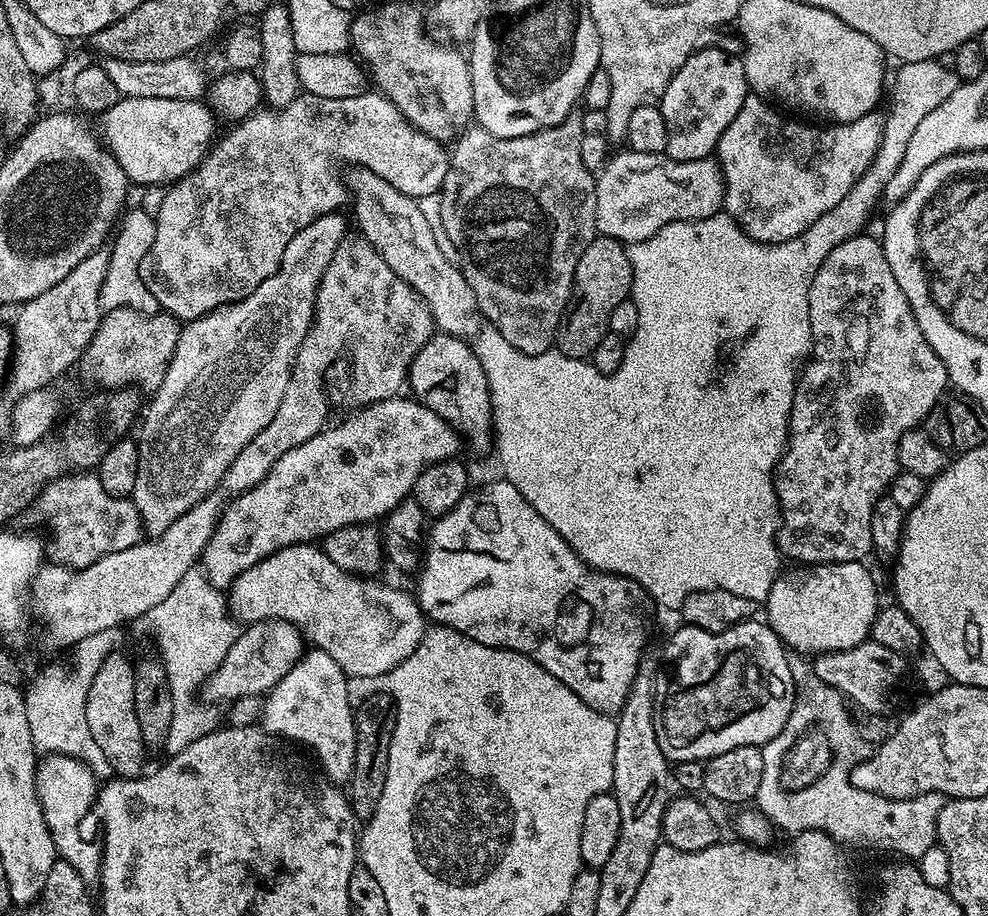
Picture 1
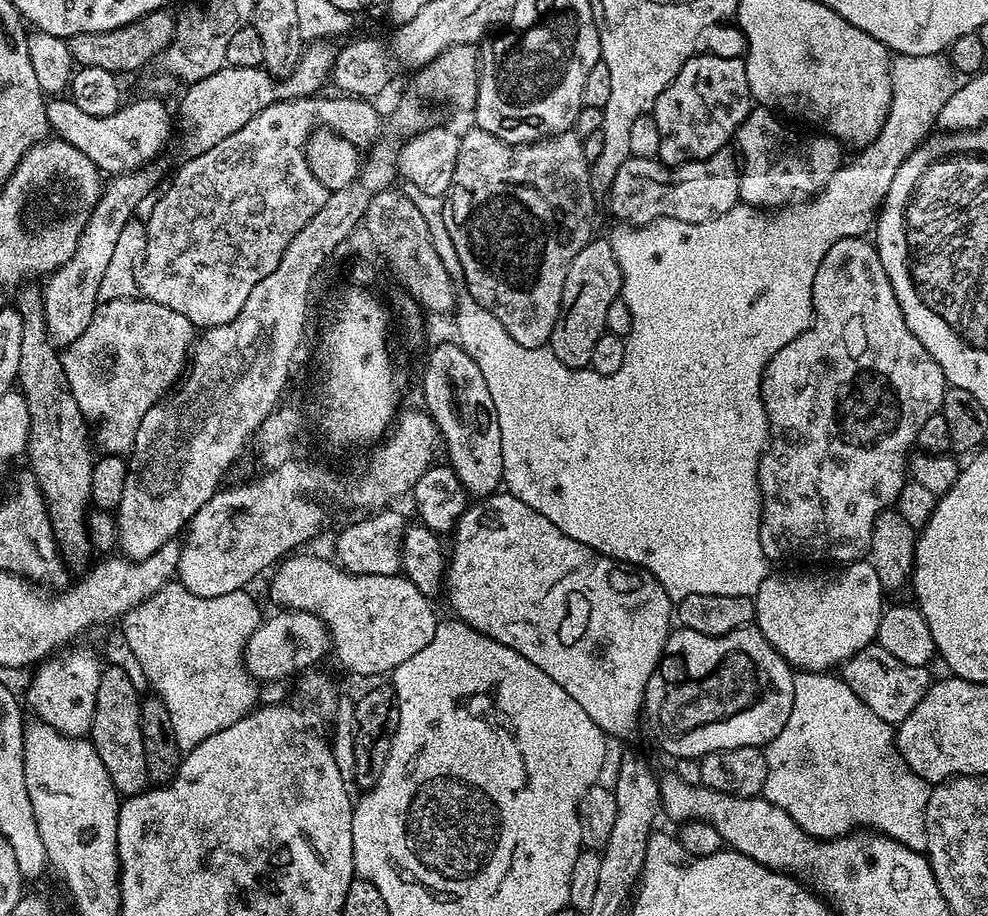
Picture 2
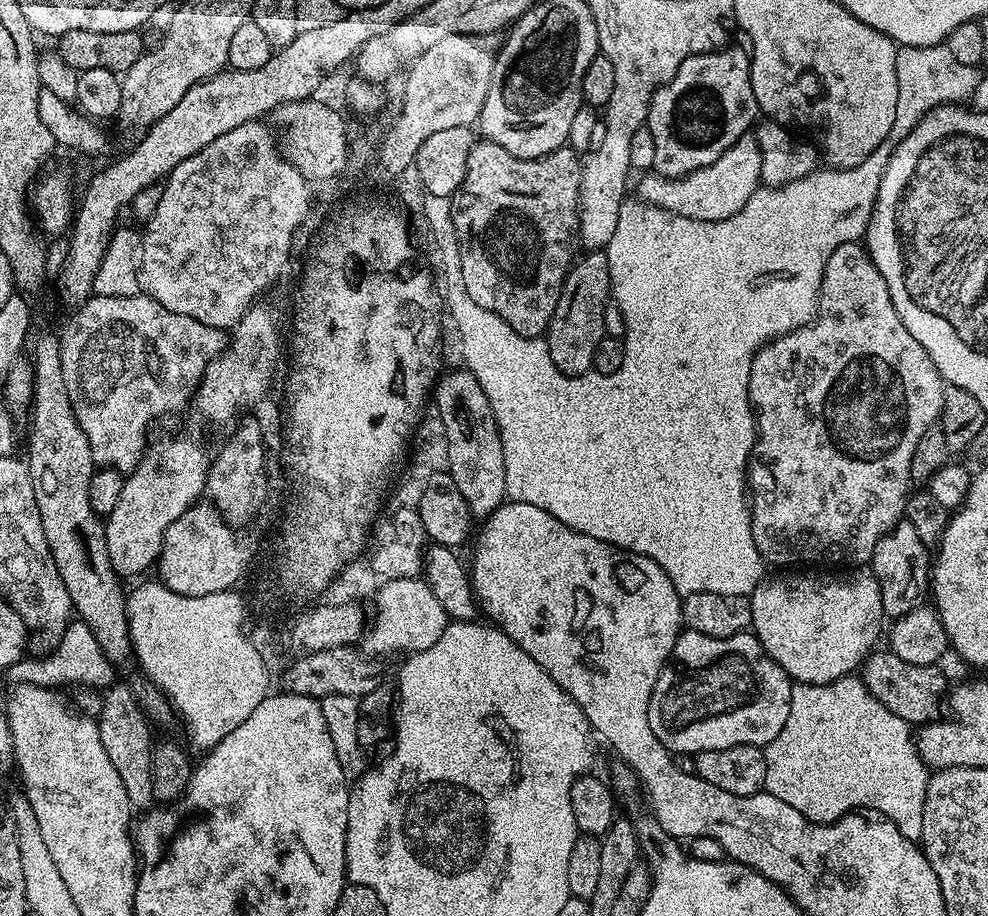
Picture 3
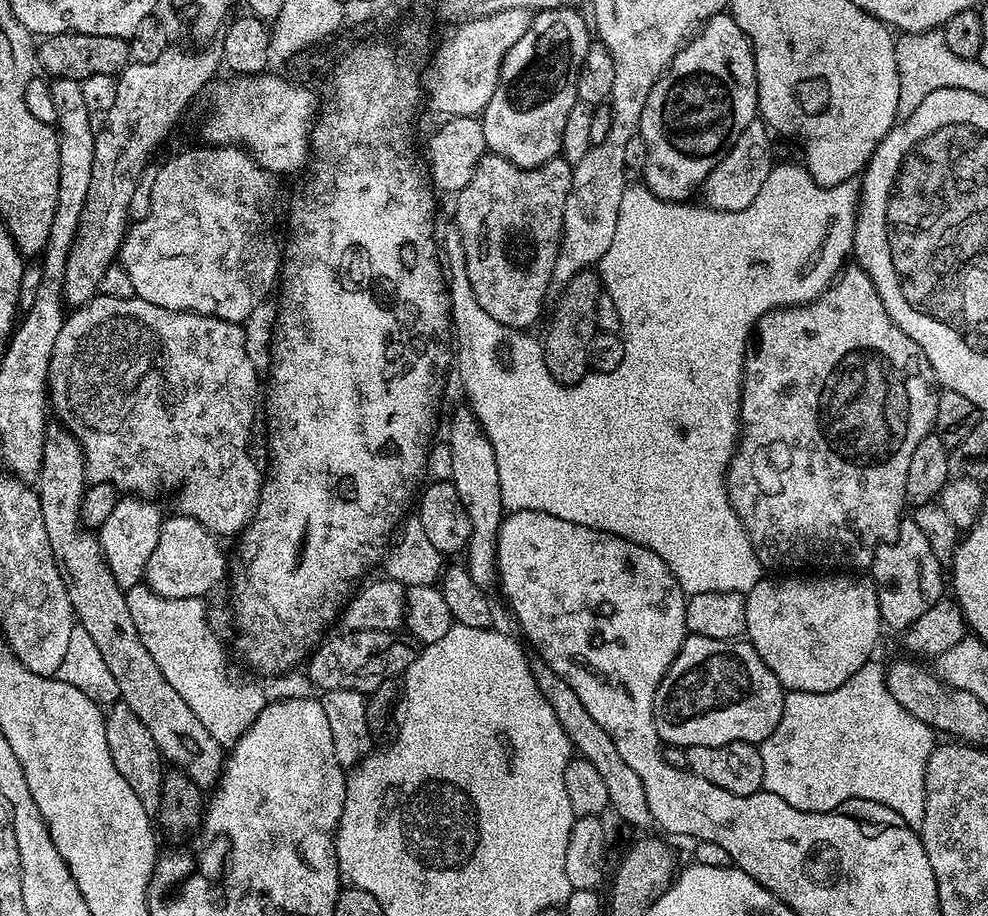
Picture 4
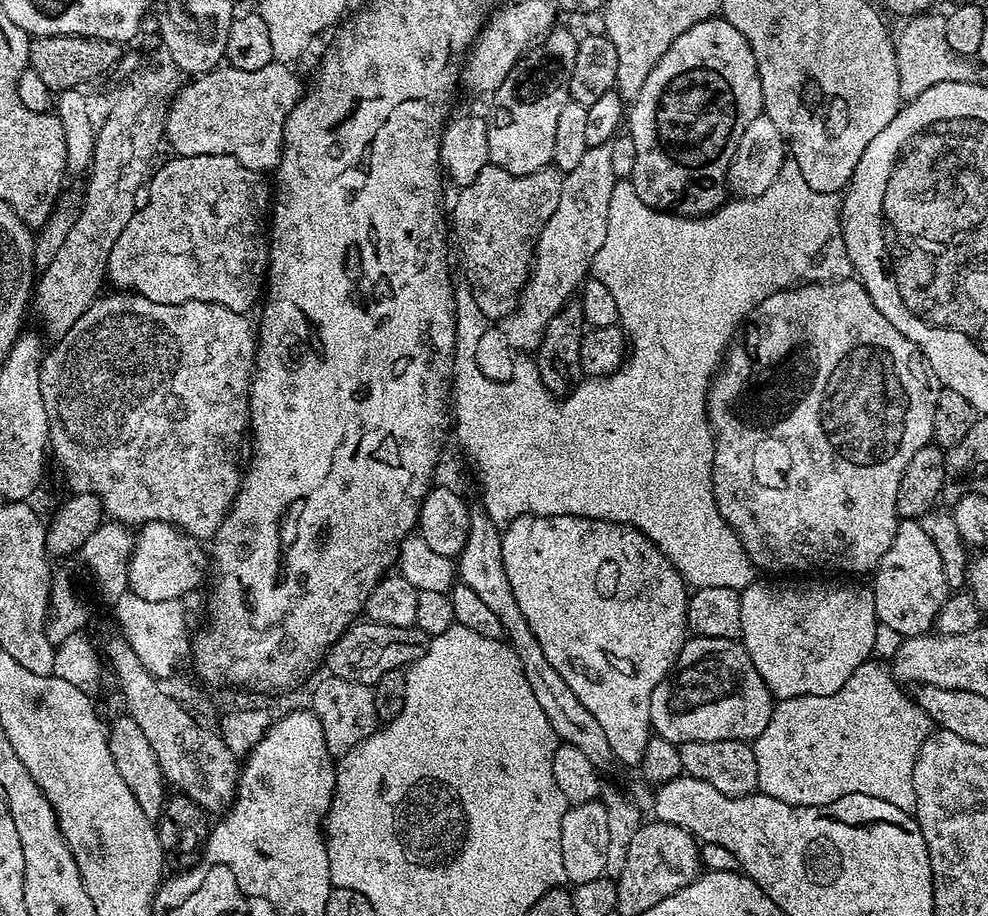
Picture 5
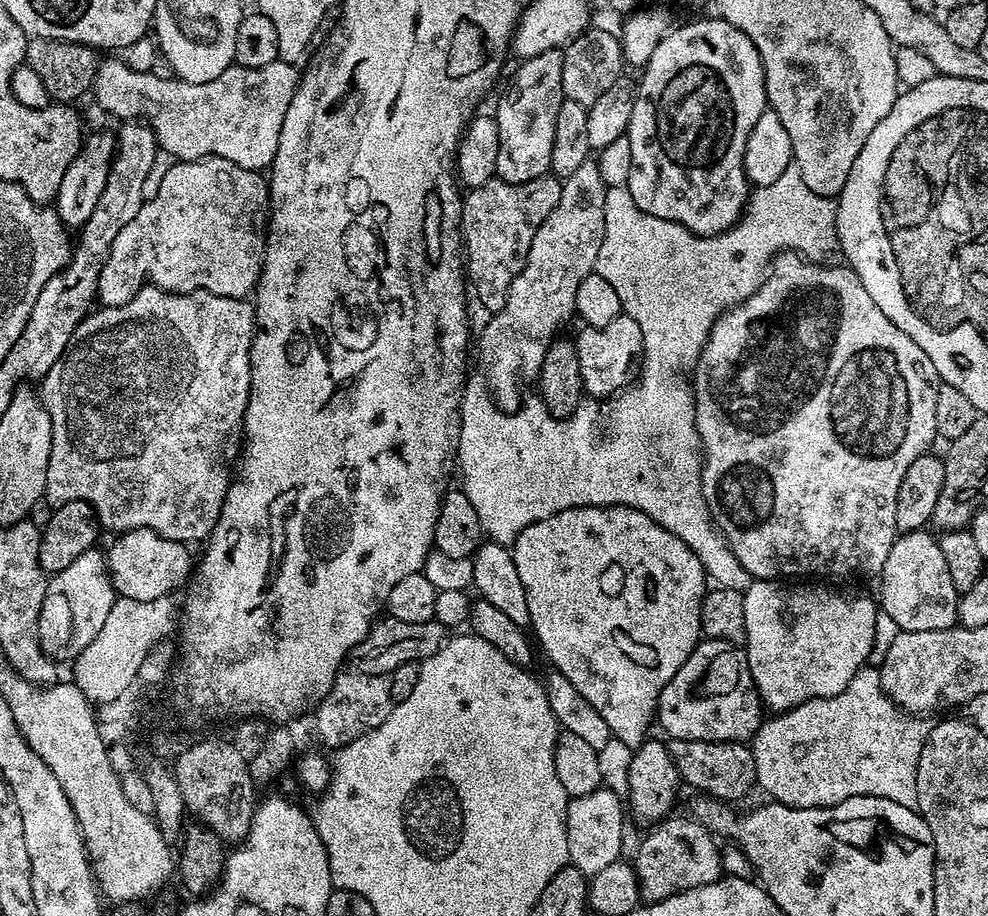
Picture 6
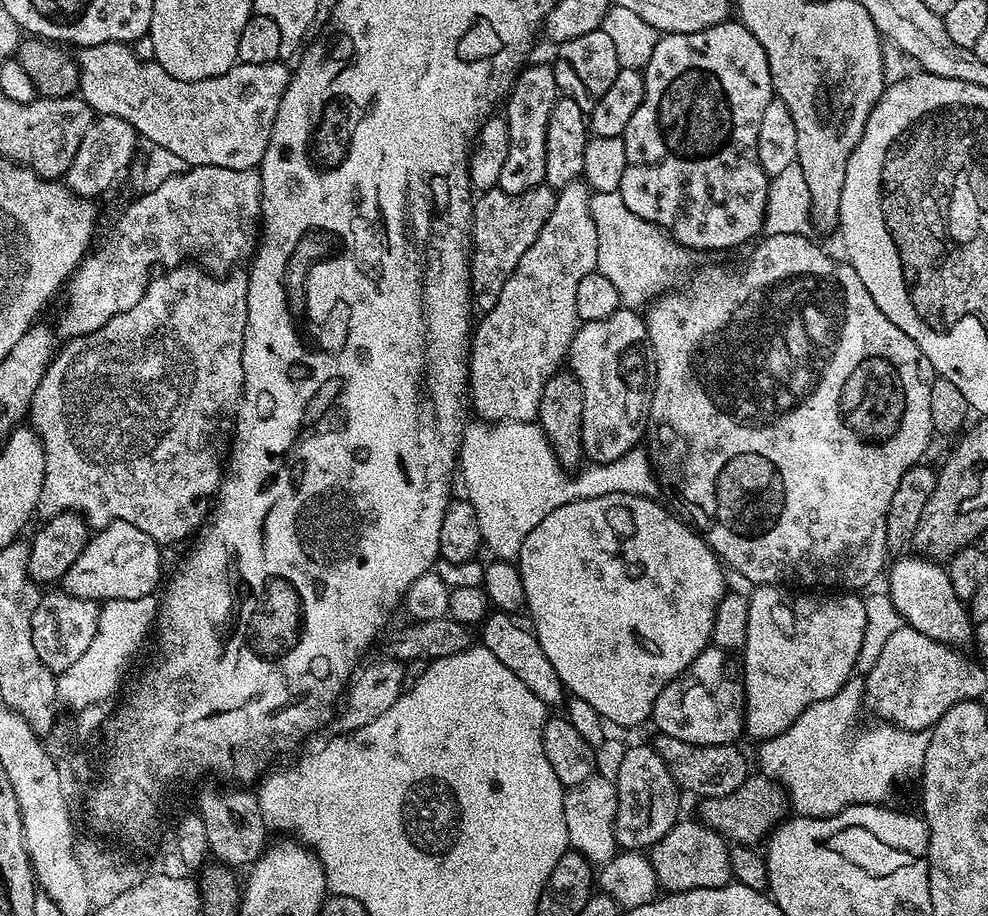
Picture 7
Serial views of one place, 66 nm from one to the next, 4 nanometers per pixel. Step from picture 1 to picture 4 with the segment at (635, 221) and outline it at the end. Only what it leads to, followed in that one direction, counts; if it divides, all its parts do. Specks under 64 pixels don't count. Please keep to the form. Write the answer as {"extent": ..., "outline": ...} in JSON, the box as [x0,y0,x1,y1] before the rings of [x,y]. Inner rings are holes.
{"extent":[702,118,774,212],"outline":[[[757,118],[738,134],[738,142],[718,162],[718,166],[707,176],[702,185],[704,192],[703,203],[710,208],[717,208],[719,212],[733,212],[734,210],[746,210],[750,202],[754,202],[754,197],[758,195],[758,190],[766,186],[766,178],[772,172],[774,159],[772,160],[772,139],[773,133],[770,131],[763,119]]]}

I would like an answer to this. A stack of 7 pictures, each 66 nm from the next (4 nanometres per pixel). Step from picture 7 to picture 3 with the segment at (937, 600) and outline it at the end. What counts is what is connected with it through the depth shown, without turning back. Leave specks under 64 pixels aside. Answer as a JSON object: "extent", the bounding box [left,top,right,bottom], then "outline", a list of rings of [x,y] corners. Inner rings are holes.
{"extent":[870,520,932,617],"outline":[[[900,520],[886,535],[878,538],[878,546],[870,561],[870,571],[876,575],[880,587],[885,617],[905,616],[929,599],[932,562],[929,545],[918,538],[918,530],[914,530],[908,520]]]}

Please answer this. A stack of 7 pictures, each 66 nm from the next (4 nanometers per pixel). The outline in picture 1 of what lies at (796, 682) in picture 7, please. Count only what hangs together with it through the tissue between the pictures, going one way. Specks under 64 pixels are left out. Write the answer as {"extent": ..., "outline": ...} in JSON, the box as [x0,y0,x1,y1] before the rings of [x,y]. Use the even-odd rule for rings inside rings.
{"extent":[762,560,878,654],"outline":[[[858,560],[813,564],[777,576],[774,586],[766,593],[762,608],[768,611],[766,623],[778,634],[785,649],[796,654],[837,652],[850,650],[869,639],[878,603],[876,580],[868,566]]]}

